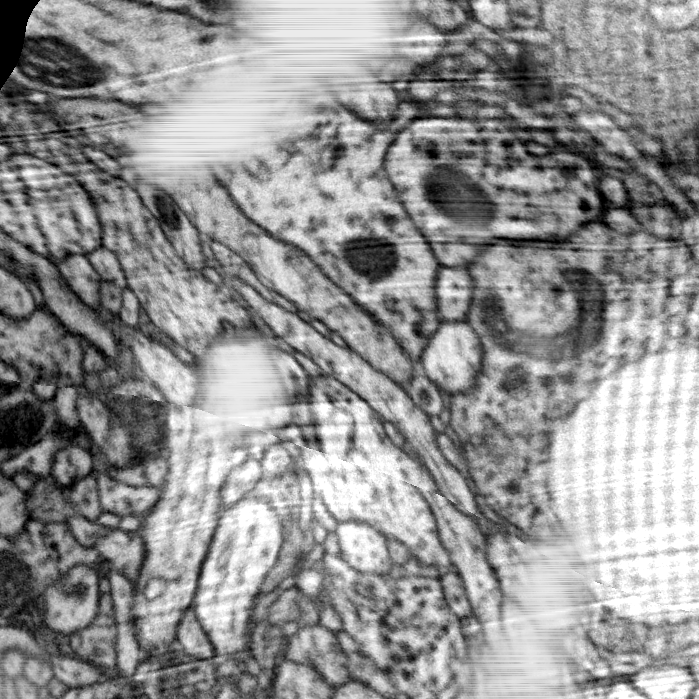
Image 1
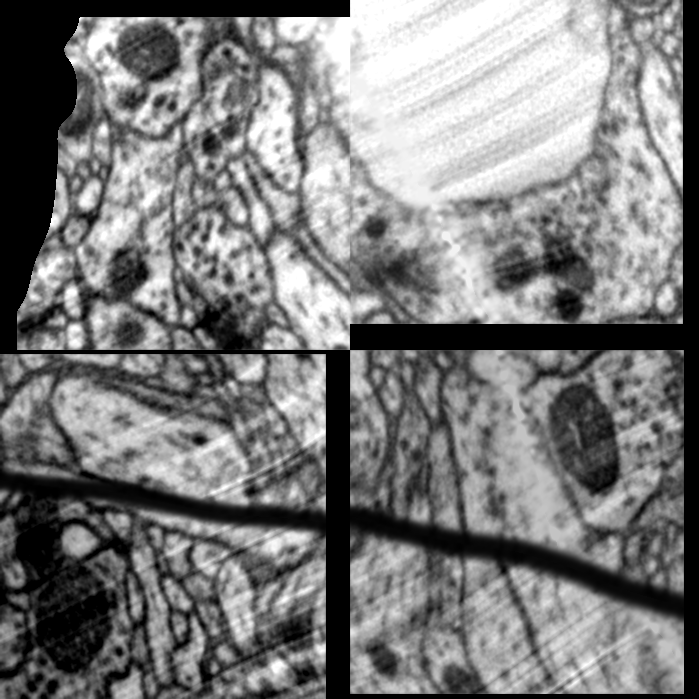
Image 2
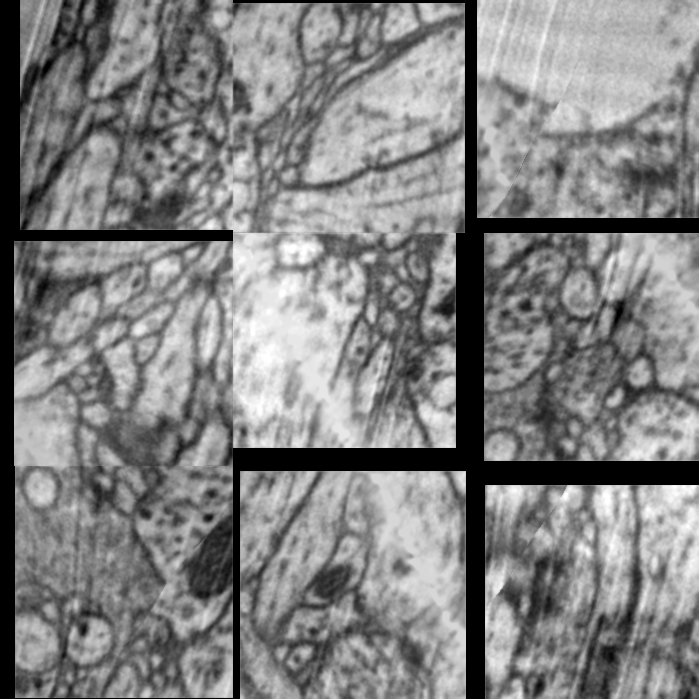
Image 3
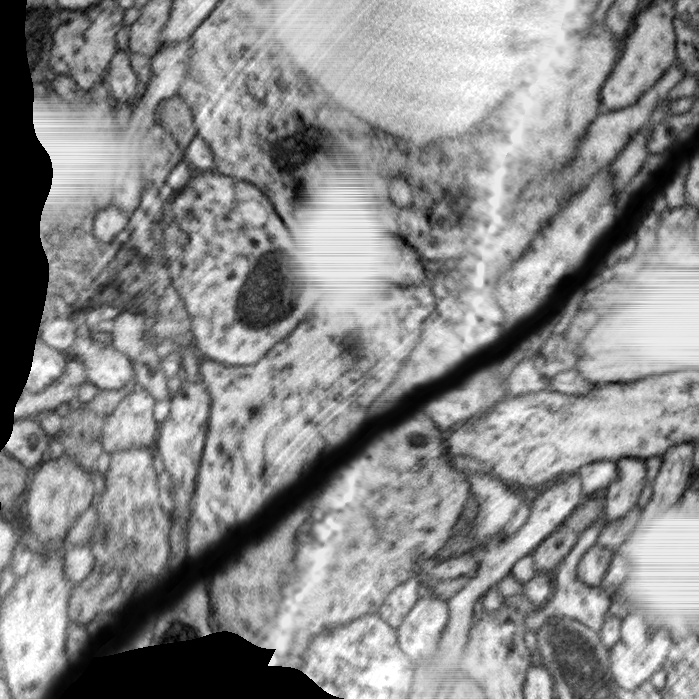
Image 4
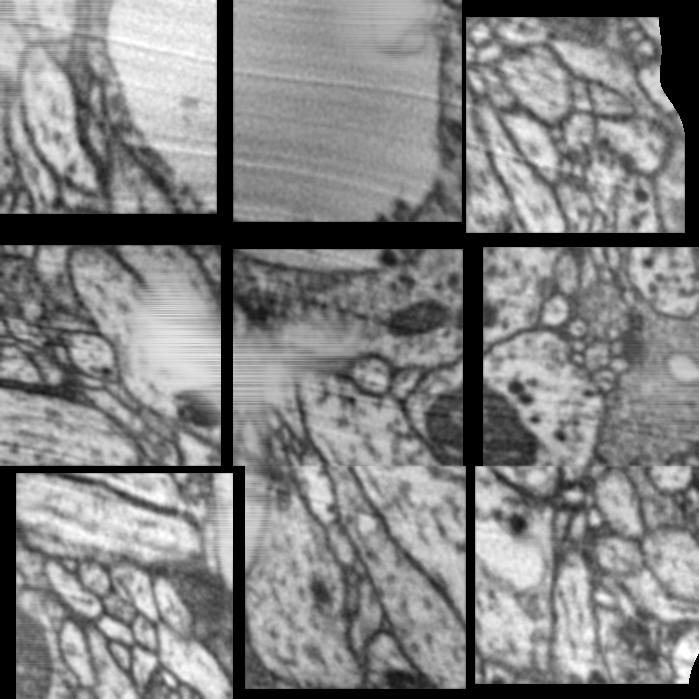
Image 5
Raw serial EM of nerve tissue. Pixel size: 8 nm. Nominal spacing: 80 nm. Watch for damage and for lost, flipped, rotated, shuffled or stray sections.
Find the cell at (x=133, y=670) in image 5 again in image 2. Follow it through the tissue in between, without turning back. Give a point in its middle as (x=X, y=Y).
(x=187, y=664)

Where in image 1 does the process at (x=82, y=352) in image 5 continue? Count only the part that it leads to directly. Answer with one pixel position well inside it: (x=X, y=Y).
(x=365, y=547)

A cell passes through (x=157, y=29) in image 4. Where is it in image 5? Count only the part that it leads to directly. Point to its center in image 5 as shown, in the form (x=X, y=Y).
(x=533, y=140)

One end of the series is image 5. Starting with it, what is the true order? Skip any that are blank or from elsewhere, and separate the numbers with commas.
5, 3, 2, 4, 1

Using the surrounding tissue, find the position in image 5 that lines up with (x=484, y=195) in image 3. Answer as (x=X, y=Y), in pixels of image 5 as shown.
(x=429, y=355)

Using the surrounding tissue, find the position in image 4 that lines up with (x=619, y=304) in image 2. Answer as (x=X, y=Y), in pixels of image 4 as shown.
(x=250, y=166)

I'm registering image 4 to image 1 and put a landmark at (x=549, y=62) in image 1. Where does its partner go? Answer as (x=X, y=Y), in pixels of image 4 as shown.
(x=87, y=272)

